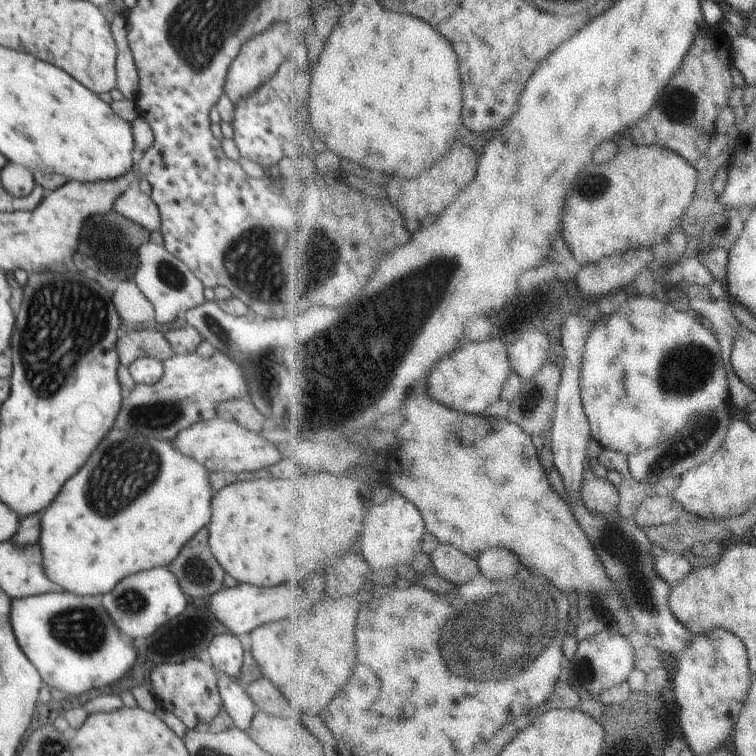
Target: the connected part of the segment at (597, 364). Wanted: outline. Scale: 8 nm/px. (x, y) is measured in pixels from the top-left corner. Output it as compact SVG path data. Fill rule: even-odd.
M653 292L645 296L631 296L628 302L624 302L619 309L614 311L608 322L600 323L600 326L598 323L596 332L592 334L592 338L588 342L588 350L586 350L586 358L584 358L584 406L588 418L591 418L593 438L600 440L610 450L620 450L620 452L626 452L628 456L637 455L646 452L648 449L658 448L658 446L682 432L691 422L696 422L709 414L714 414L716 410L720 410L720 407L725 405L724 402L728 402L728 398L731 398L731 379L727 362L724 360L723 346L709 323L703 318L698 320L698 316L694 315L688 311L676 310L671 301L664 302L658 299L656 293Z

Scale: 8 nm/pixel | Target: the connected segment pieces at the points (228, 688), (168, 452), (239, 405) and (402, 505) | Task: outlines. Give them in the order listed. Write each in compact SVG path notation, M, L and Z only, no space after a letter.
M219 672L218 693L226 713L232 718L236 728L248 731L258 707L250 700L246 690L240 684L236 684L232 677Z
M142 429L142 434L134 434L134 432L124 432L124 430L118 430L118 442L100 442L100 446L90 454L90 458L88 458L88 462L76 472L76 476L70 477L65 483L64 486L60 489L58 496L54 498L51 502L50 506L47 506L41 516L41 526L40 526L40 538L36 544L40 546L40 550L42 550L42 568L44 568L44 574L48 576L48 580L52 580L56 586L60 586L62 588L62 592L68 592L68 594L74 594L74 596L80 596L80 598L84 598L84 596L88 596L88 594L104 594L104 592L110 592L114 586L116 586L116 582L120 582L124 576L132 576L132 572L134 574L138 574L138 572L142 572L143 570L152 570L152 568L160 568L160 567L168 567L169 564L177 557L177 554L182 550L182 547L197 533L201 527L207 527L211 518L211 500L212 500L212 486L210 486L209 480L209 472L200 464L200 462L196 462L194 458L190 458L190 456L186 456L186 454L180 454L176 448L174 448L174 444L170 442L170 440L158 440L156 437L148 437L148 438L128 438L128 436L145 436L145 432Z
M241 398L219 404L217 417L225 421L234 421L238 426L257 433L264 428L267 419L256 410L256 406L252 402L246 402Z
M400 493L382 504L374 504L366 514L364 534L361 535L361 547L364 558L380 572L383 568L395 570L398 566L412 565L416 556L424 550L424 539L428 527L423 511Z

